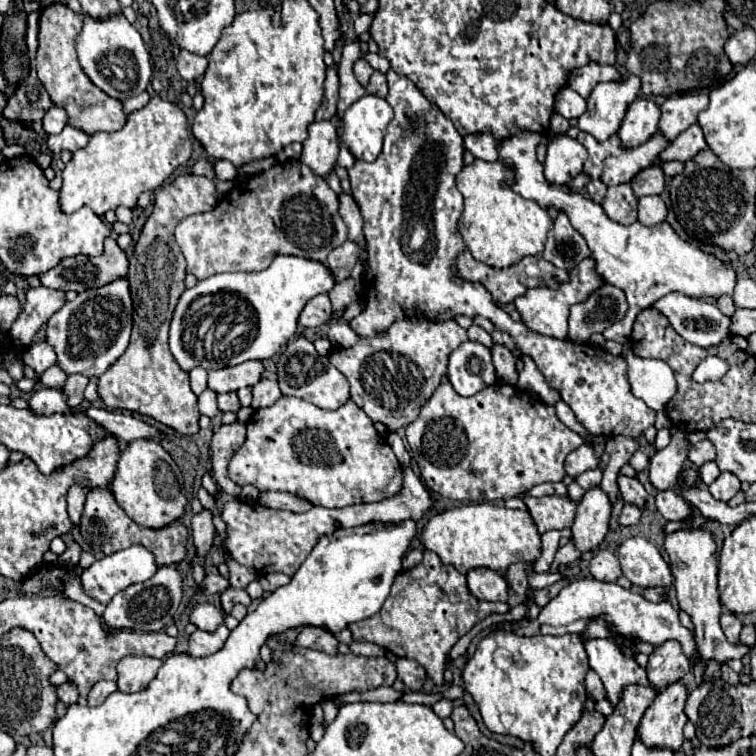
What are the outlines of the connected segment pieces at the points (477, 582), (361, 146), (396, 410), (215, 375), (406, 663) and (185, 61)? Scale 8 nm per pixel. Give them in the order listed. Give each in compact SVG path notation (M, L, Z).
M488 568L470 570L468 588L478 600L484 600L484 602L506 602L508 600L508 584L498 572L488 570Z
M366 94L344 112L342 140L356 160L374 162L382 152L382 140L392 108L384 98Z
M408 318L394 322L380 336L360 338L354 348L334 348L330 352L330 362L348 378L352 402L374 422L398 430L418 418L420 408L430 400L442 376L446 376L448 356L466 340L466 330L454 320L426 322Z
M248 360L232 368L220 368L208 372L208 388L216 394L236 392L244 386L254 386L262 378L264 366L260 360Z
M398 658L398 660L394 662L394 666L396 666L396 672L398 672L398 678L400 678L410 690L422 690L424 680L426 680L426 670L424 670L416 660Z
M180 50L180 54L176 56L176 64L178 64L178 72L184 80L192 82L196 78L200 78L206 68L208 68L208 58L206 56L198 56L198 54L192 54L188 50Z

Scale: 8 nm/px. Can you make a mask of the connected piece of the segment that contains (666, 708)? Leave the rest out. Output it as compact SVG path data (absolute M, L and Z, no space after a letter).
M674 682L668 688L664 688L656 696L654 704L644 712L644 718L636 730L638 740L644 746L678 750L684 740L682 728L688 722L684 714L686 698L688 692L680 682Z

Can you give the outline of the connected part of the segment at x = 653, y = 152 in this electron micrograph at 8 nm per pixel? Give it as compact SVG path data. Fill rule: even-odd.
M580 132L578 142L588 150L588 160L584 164L584 172L592 178L600 178L606 186L616 186L616 184L630 182L642 168L646 168L650 164L660 164L658 156L660 156L662 148L666 148L666 144L668 144L668 140L660 132L654 134L646 144L642 144L634 150L624 150L618 142L618 136L610 136L610 140L606 140L606 142L596 142L590 134Z

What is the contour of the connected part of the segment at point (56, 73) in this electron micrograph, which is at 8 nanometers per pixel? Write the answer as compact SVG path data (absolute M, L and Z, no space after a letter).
M50 4L40 10L40 32L38 32L38 54L36 54L36 70L38 80L48 90L52 102L66 110L68 124L86 134L94 132L116 132L126 124L126 114L122 110L122 102L106 96L100 88L90 84L90 78L82 72L76 54L76 36L82 30L84 14L72 12L66 4Z

